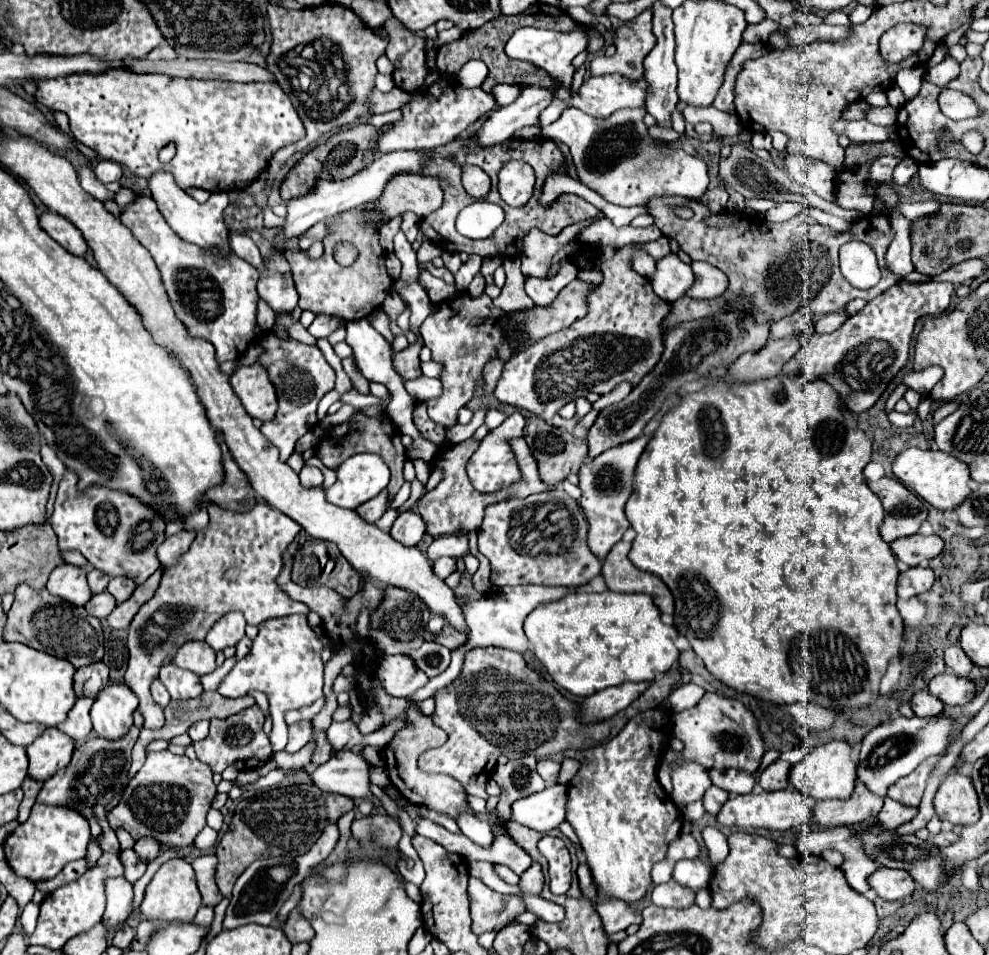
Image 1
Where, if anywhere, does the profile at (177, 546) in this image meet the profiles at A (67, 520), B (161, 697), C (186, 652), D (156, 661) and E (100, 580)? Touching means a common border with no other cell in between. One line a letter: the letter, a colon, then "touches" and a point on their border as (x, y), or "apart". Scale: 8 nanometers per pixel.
A: touches (156, 552)
B: apart
C: apart
D: touches (183, 553)
E: apart

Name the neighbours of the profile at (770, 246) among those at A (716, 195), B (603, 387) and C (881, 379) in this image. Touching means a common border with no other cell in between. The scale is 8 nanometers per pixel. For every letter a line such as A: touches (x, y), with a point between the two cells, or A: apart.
A: touches (707, 206)
B: touches (665, 318)
C: touches (884, 290)

